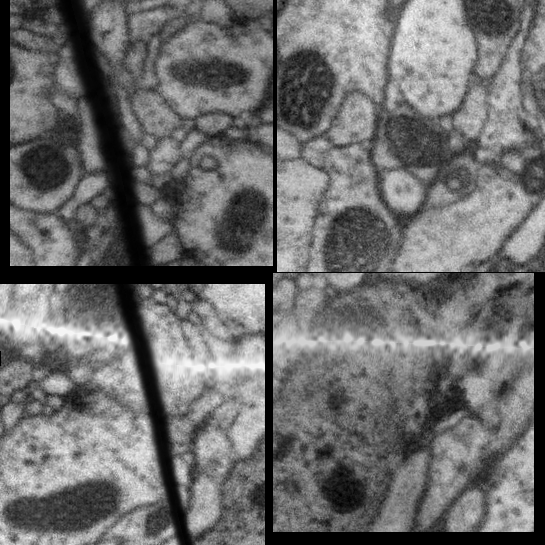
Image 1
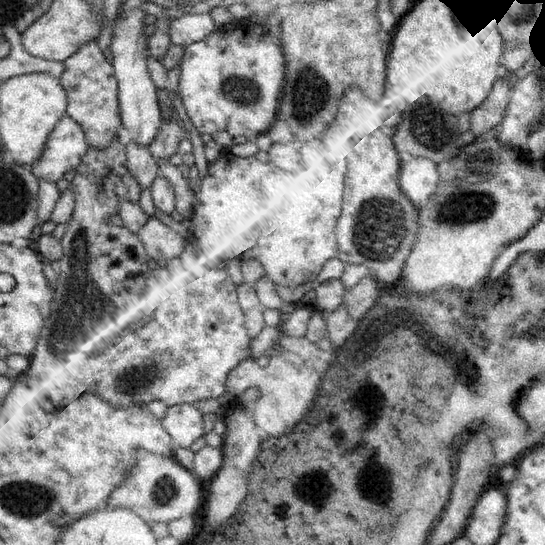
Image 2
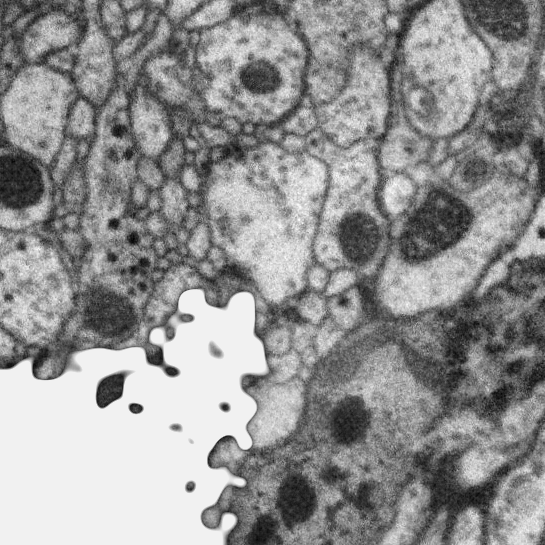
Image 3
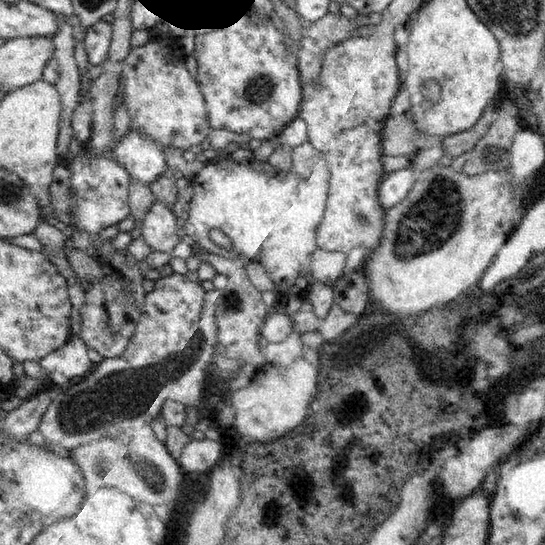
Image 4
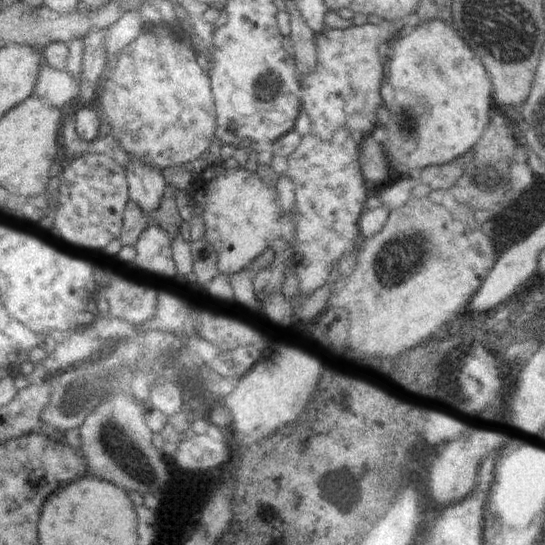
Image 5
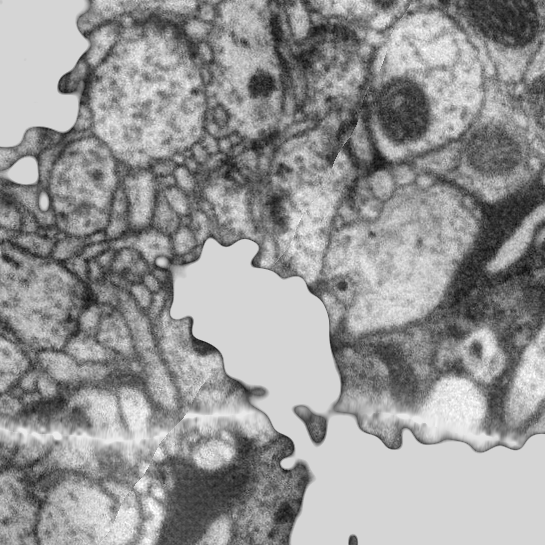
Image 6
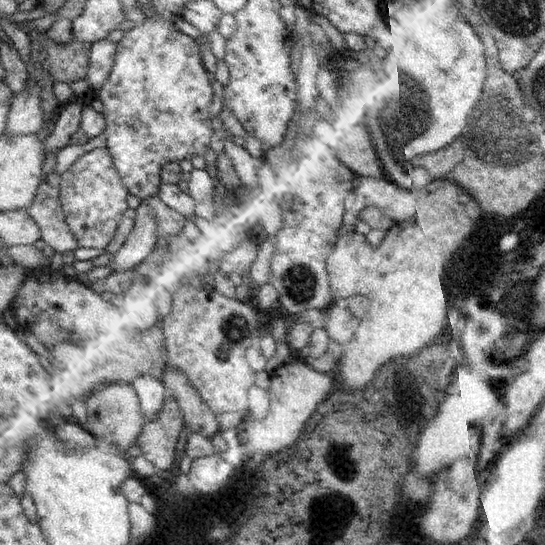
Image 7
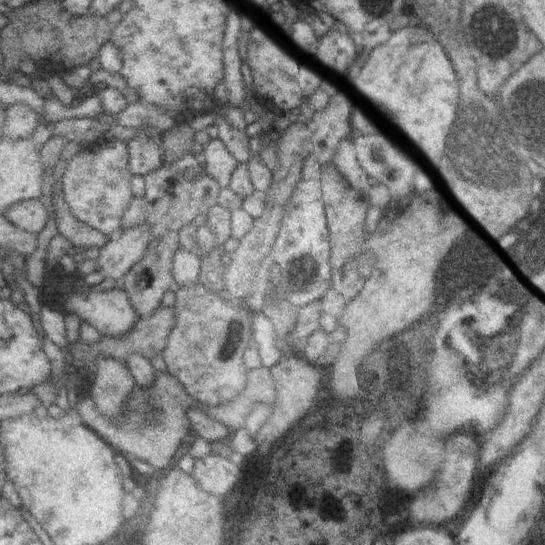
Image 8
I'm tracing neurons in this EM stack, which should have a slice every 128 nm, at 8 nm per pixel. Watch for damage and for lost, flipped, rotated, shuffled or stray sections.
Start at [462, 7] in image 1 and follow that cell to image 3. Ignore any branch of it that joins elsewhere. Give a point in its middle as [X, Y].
[441, 52]

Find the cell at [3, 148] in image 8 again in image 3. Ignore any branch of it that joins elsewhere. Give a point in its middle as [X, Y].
[35, 111]

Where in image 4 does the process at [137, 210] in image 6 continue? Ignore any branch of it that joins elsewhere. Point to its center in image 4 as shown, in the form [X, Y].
[145, 159]

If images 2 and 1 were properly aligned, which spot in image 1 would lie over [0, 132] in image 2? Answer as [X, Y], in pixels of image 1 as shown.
[46, 103]

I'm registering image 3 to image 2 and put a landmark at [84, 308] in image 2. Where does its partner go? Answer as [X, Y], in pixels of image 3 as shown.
[97, 295]

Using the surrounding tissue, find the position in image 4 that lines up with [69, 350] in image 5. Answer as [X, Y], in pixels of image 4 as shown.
[56, 377]

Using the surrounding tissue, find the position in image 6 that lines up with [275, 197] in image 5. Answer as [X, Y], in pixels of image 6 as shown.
[267, 189]

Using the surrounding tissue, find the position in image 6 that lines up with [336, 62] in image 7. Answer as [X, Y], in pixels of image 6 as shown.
[323, 51]

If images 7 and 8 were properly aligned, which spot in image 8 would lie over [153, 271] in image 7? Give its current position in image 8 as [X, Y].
[162, 252]

